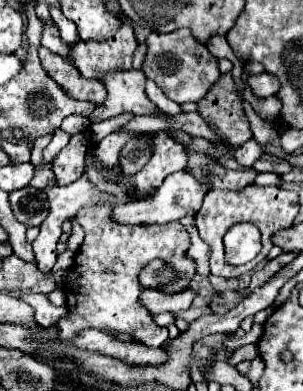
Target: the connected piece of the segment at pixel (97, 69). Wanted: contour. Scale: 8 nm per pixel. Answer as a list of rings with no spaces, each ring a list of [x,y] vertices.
[[[127,16],[121,18],[121,28],[105,42],[77,42],[73,46],[73,66],[81,72],[81,76],[99,80],[101,72],[109,70],[125,70],[131,68],[133,52],[137,48],[137,40],[133,34],[133,26]]]

